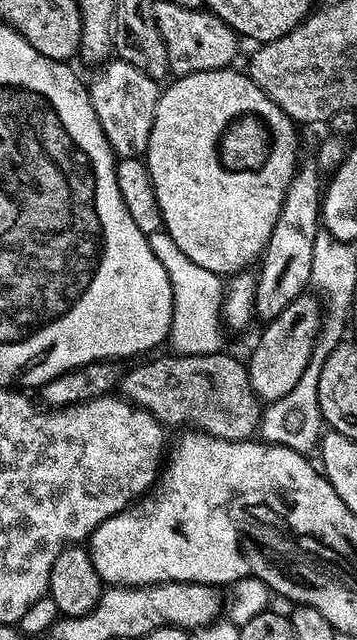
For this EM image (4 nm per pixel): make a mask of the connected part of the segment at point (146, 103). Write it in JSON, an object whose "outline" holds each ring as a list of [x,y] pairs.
{"outline":[[[119,57],[105,62],[97,71],[100,72],[90,82],[88,95],[102,125],[102,133],[106,133],[106,141],[110,141],[113,152],[120,159],[147,156],[150,129],[154,125],[154,109],[160,100],[161,84],[142,73],[142,69],[134,69],[134,65]]]}

